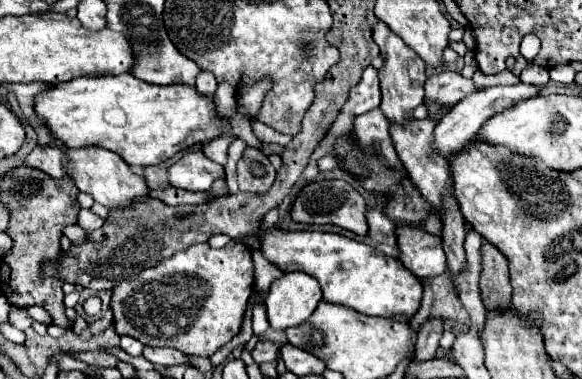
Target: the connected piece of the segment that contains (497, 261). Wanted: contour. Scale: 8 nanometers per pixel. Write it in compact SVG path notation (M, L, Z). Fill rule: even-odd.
M483 243L483 273L481 273L481 297L489 313L503 311L511 307L511 283L509 283L509 269L507 259L495 245Z

